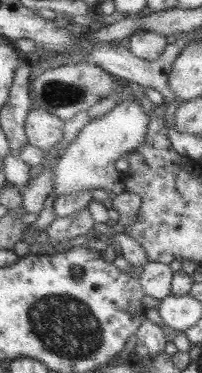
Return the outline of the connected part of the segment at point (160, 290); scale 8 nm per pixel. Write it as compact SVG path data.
M151 261L142 268L141 279L148 296L162 302L174 295L175 270L164 262Z

